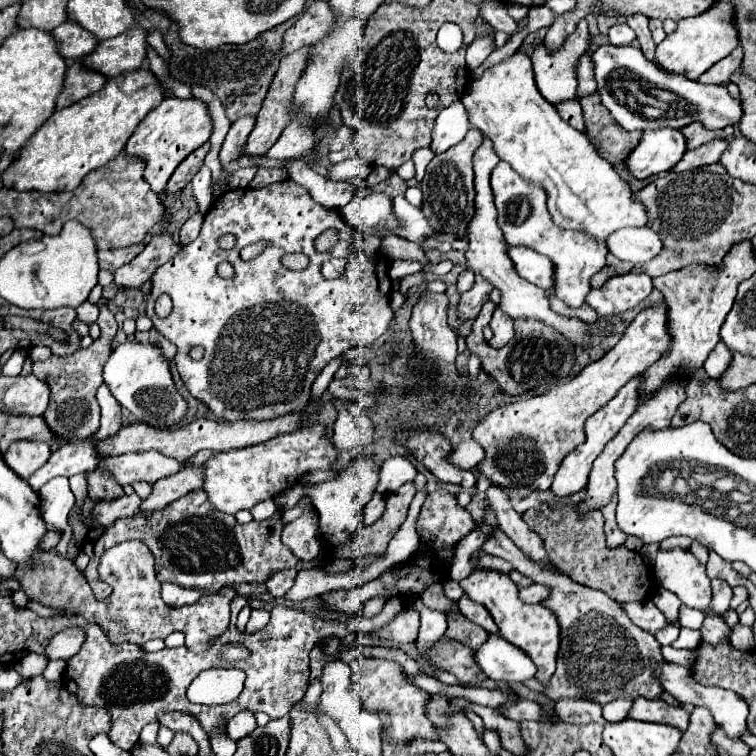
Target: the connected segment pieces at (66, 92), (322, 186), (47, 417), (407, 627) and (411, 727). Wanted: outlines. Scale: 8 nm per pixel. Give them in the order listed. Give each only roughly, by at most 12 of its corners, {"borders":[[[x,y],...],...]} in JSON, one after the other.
{"borders":[[[69,62],[55,110],[95,94],[107,82]],[[287,162],[289,180],[331,210],[357,192],[349,182],[331,182],[305,162]],[[117,324],[73,356],[33,362],[51,390],[43,420],[61,438],[99,428],[95,390]],[[409,608],[371,634],[395,644],[413,642],[419,632],[419,612]],[[357,658],[353,692],[375,714],[385,740],[437,740],[423,714],[429,694],[399,664]]]}

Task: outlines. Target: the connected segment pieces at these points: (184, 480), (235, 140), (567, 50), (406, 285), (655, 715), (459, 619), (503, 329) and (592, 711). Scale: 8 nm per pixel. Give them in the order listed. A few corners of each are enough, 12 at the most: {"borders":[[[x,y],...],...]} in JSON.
{"borders":[[[199,452],[173,476],[153,484],[139,512],[155,512],[201,488],[201,462]],[[253,116],[241,118],[231,126],[223,142],[221,162],[243,158],[249,132],[255,126]],[[586,19],[559,50],[531,54],[549,104],[577,98],[577,62],[589,48]],[[419,271],[401,279],[399,292],[407,298],[407,290],[419,286],[424,272]],[[663,700],[633,702],[633,720],[687,730],[687,712]],[[445,612],[447,636],[461,638],[469,648],[487,640],[487,632],[465,622],[457,612]],[[503,310],[493,312],[489,326],[493,348],[503,348],[513,338],[513,320]],[[561,698],[555,712],[563,722],[607,724],[601,704]]]}

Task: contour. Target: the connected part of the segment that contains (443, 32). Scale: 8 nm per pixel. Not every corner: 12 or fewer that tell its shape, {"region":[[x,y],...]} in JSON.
{"region":[[443,24],[436,42],[444,52],[456,52],[462,44],[460,29]]}

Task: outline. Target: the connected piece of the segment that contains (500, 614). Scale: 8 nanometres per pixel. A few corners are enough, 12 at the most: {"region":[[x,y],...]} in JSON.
{"region":[[473,570],[459,582],[499,634],[547,682],[559,652],[557,616],[525,604],[509,576]]}

